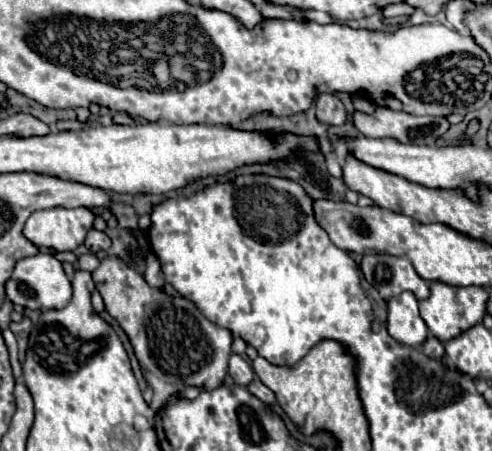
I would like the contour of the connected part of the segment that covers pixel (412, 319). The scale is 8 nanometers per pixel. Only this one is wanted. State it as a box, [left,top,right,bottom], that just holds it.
[388,291,428,347]

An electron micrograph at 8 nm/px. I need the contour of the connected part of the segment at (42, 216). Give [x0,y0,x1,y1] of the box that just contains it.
[24,207,94,251]

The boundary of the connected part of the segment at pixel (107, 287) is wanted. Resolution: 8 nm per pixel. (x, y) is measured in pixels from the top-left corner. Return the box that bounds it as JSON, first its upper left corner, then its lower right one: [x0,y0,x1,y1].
[92,257,232,411]

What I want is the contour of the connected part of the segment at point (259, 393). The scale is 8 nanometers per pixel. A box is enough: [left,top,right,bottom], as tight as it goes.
[248,379,276,405]

